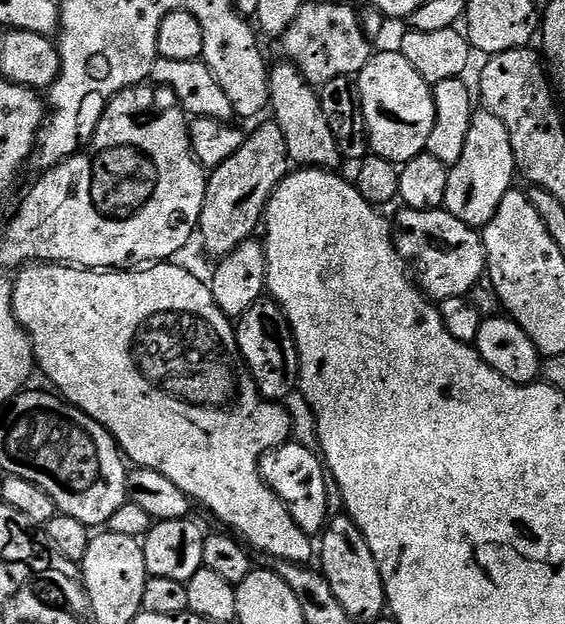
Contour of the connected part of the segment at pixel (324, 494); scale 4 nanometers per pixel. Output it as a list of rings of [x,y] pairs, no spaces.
[[[287,442],[263,454],[260,472],[266,485],[282,499],[288,514],[292,514],[292,522],[296,522],[306,536],[317,537],[332,516],[332,484],[323,457],[315,449],[305,448],[297,442]]]

